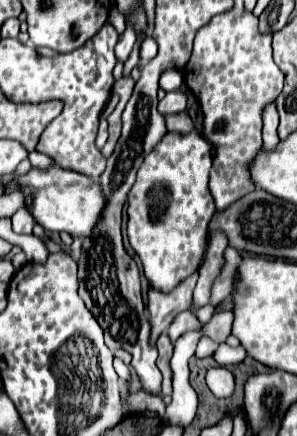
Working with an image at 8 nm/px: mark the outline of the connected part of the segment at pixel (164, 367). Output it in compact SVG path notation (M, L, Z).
M164 332L158 342L156 342L156 348L158 348L158 370L162 372L164 376L164 382L162 382L162 396L168 396L172 394L172 370L170 370L170 358L172 358L172 352L174 352L174 344L170 342L168 334Z

